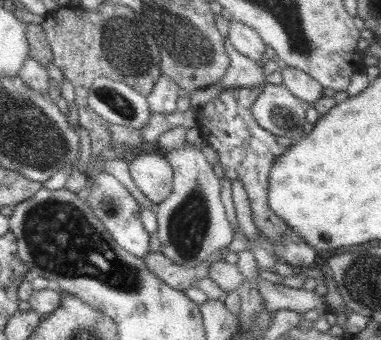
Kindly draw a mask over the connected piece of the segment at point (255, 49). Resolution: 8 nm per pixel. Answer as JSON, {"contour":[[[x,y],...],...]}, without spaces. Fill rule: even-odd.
{"contour":[[[230,19],[228,20],[226,39],[237,53],[248,57],[257,64],[259,63],[265,45],[252,28]]]}

